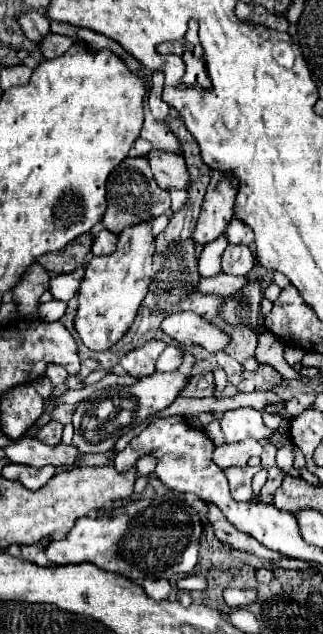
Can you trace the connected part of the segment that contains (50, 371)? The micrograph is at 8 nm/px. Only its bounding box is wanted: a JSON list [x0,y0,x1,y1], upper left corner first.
[45,363,67,397]

